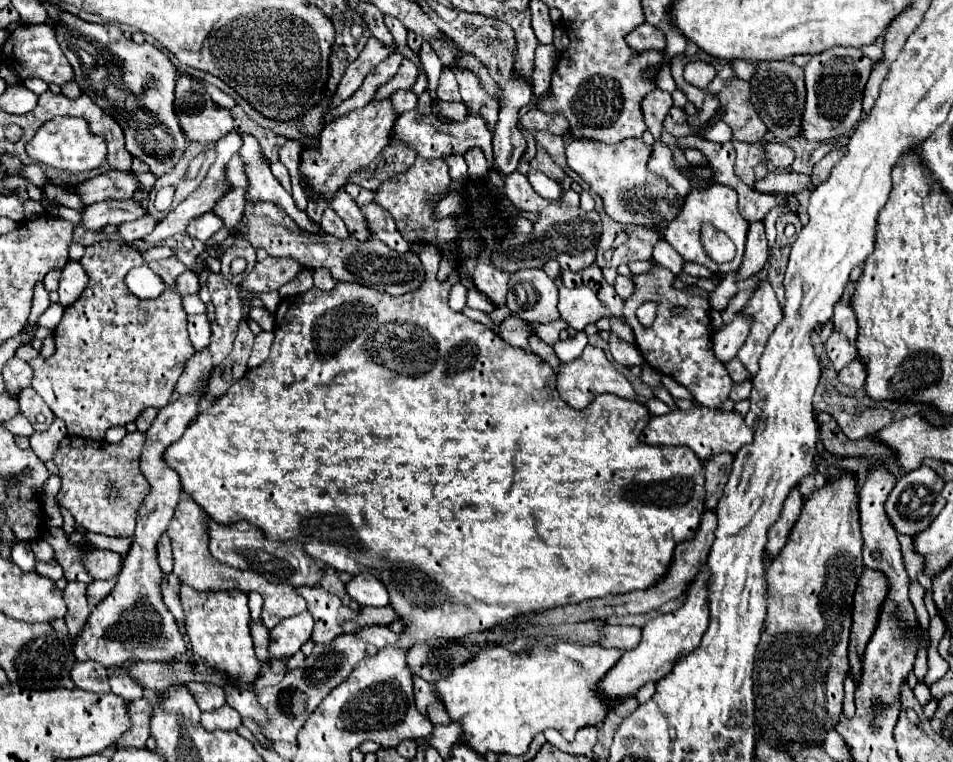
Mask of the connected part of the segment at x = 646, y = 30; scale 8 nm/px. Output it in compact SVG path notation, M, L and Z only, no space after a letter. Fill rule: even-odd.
M643 22L639 24L635 30L631 30L625 36L625 42L635 50L635 52L663 52L665 48L665 40L663 40L663 32L659 32L657 28L653 28L651 24Z

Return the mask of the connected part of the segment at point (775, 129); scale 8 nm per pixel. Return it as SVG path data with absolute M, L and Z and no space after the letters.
M767 62L759 64L757 74L751 78L751 102L765 122L767 130L779 142L789 142L791 138L801 138L801 120L805 106L805 84L803 84L803 68L793 66L789 62Z

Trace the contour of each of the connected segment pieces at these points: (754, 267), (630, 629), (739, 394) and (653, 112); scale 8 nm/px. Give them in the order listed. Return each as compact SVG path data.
M751 222L749 230L747 230L747 244L745 244L745 256L743 256L743 264L737 272L737 280L749 278L755 272L759 272L763 268L763 264L767 262L767 238L765 238L765 228L763 222Z
M607 626L601 634L599 646L603 648L619 648L633 650L641 640L641 628L637 626Z
M743 382L743 384L735 384L729 398L733 402L739 402L739 400L749 400L749 394L751 394L751 382Z
M651 90L643 102L641 102L641 112L643 112L643 120L647 124L647 130L653 134L655 140L661 138L663 132L663 120L671 108L671 94L663 92L663 90Z

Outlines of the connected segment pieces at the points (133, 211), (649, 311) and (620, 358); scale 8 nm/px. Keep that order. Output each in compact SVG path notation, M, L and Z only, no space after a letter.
M103 200L85 206L81 212L81 226L85 230L97 232L105 224L123 224L135 218L141 218L145 210L137 206L133 200Z
M654 301L643 302L641 308L637 308L637 320L643 326L649 326L656 318L658 303Z
M609 334L609 350L613 354L613 358L625 366L633 366L633 364L641 364L643 356L639 352L639 348L635 344L629 344L625 340L621 340L617 334Z

